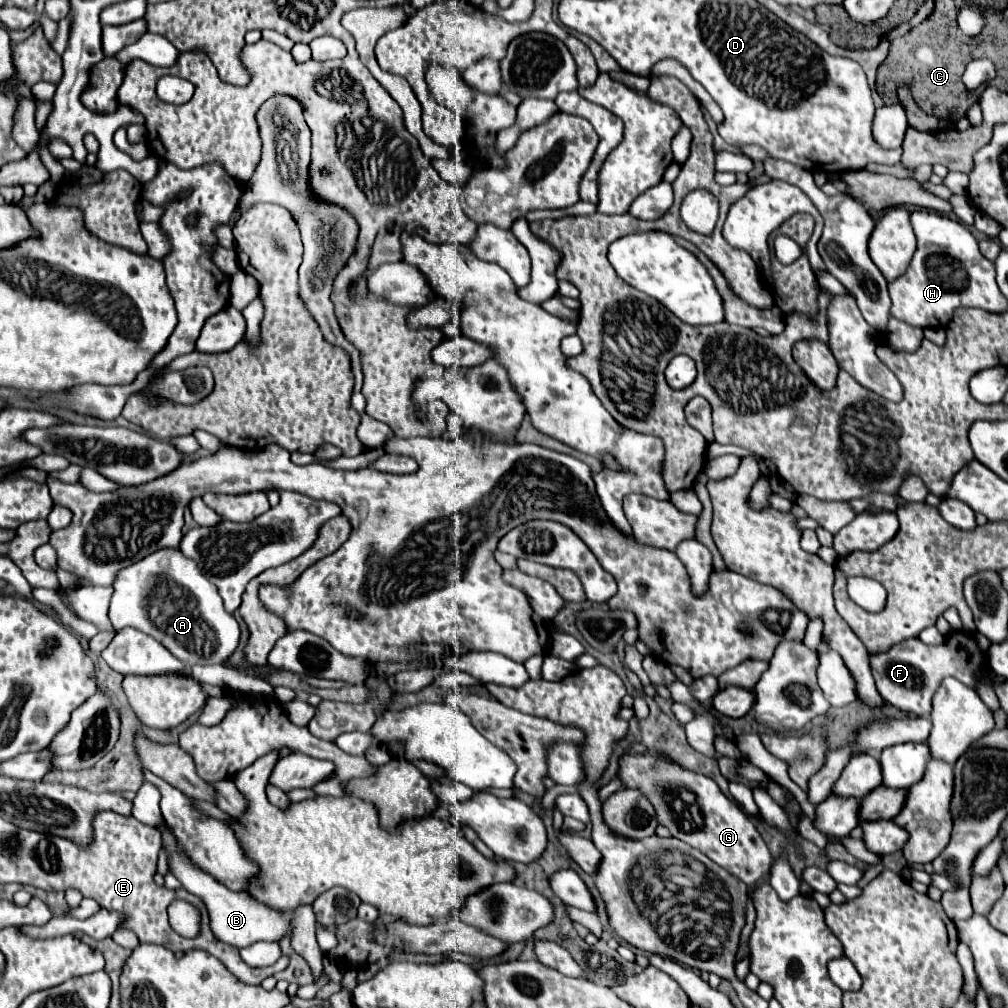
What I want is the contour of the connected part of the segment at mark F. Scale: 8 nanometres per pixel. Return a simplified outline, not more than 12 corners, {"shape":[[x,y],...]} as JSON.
{"shape":[[973,635],[905,639],[869,657],[879,695],[931,711],[943,677],[975,687],[985,655]]}

